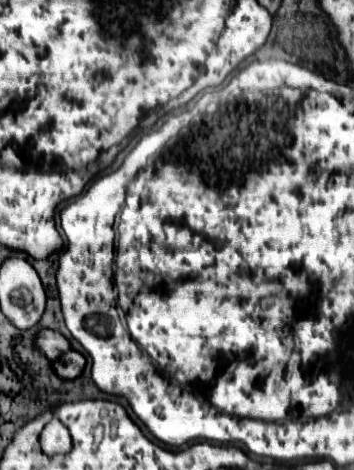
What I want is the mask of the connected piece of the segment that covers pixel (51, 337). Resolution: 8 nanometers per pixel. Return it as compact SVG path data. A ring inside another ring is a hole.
M42 329L38 333L34 345L48 361L56 361L60 355L64 355L70 349L68 339L64 335L60 335L58 331L52 331L52 329Z

